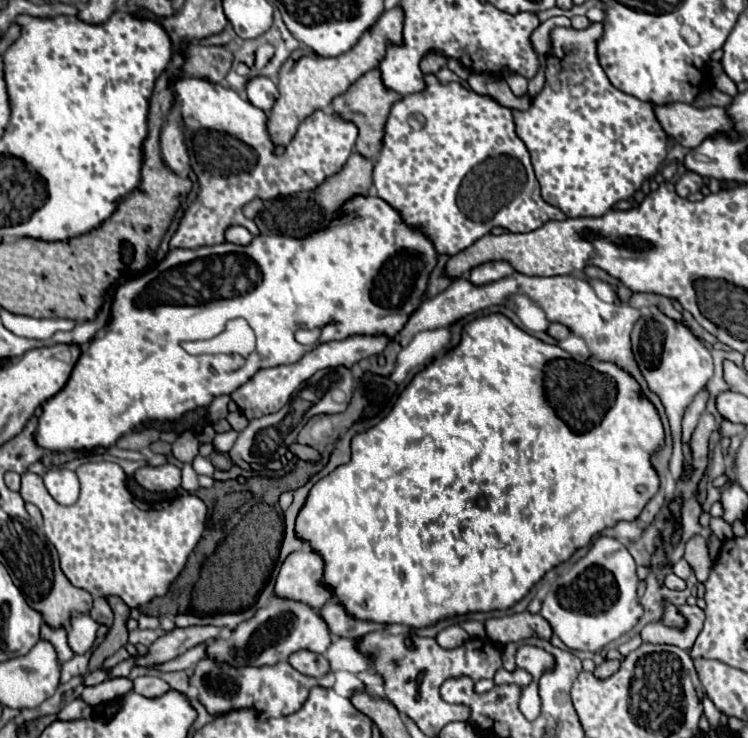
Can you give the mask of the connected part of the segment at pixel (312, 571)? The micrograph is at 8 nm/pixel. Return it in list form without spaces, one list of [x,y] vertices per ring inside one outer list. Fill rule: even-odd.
[[[309,547],[293,551],[281,565],[273,595],[319,609],[331,597],[327,587],[319,587],[319,575],[323,575],[323,559],[319,555]]]

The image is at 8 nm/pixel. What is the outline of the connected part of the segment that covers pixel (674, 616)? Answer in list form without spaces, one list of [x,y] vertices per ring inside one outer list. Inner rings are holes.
[[[665,601],[661,621],[663,621],[663,625],[673,627],[673,629],[685,629],[685,625],[687,625],[685,617],[683,617],[683,615],[679,613],[679,609],[677,609],[673,603],[669,603],[669,601]]]

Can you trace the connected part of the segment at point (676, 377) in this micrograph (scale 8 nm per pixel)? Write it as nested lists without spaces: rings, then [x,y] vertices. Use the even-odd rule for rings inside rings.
[[[663,313],[641,317],[635,323],[631,331],[631,347],[633,347],[635,361],[641,369],[641,375],[645,377],[649,389],[661,399],[665,407],[665,413],[671,425],[671,435],[673,435],[673,459],[675,459],[675,467],[669,467],[669,469],[671,469],[673,479],[677,481],[683,471],[681,421],[693,397],[713,377],[711,353],[705,349],[705,345],[695,335],[691,335],[691,331],[687,331],[687,327],[683,327],[683,323],[677,323]]]

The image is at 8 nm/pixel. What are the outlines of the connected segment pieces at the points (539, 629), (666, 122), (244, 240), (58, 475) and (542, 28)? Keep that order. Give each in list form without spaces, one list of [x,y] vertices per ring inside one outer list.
[[[529,611],[487,619],[485,629],[487,629],[487,637],[491,641],[503,643],[503,645],[511,643],[511,641],[529,639],[529,637],[551,639],[551,635],[553,635],[551,625],[541,615],[533,615]]]
[[[673,103],[667,107],[653,107],[653,111],[667,137],[687,149],[699,147],[699,143],[711,135],[711,131],[719,131],[719,127],[727,123],[721,107],[699,109],[687,103]]]
[[[229,227],[225,237],[229,243],[235,243],[235,245],[249,245],[253,239],[253,235],[245,227]]]
[[[57,467],[45,473],[45,487],[49,495],[61,505],[73,505],[79,497],[77,475],[63,467]]]
[[[553,17],[553,19],[541,23],[535,29],[535,35],[531,37],[531,41],[535,43],[537,55],[547,55],[551,51],[551,31],[555,27],[569,27],[569,25],[571,25],[571,21],[567,17]]]

